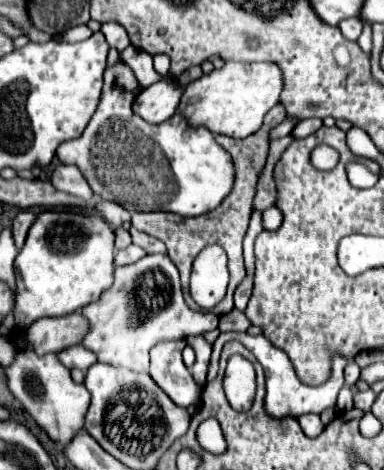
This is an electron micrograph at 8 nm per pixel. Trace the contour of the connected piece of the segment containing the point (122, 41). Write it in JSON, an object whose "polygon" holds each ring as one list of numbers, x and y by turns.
{"polygon":[[116,22,102,24,102,34,106,36,106,42,110,44,110,48,124,50,126,46,131,44,127,32,124,32,124,26,120,26]]}

